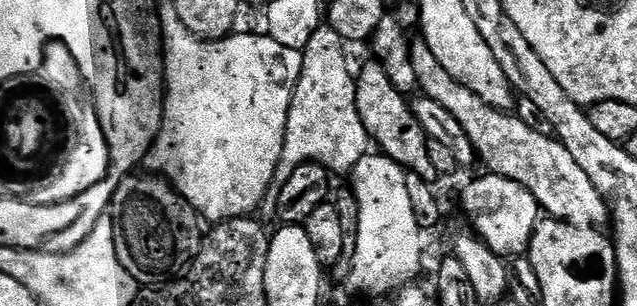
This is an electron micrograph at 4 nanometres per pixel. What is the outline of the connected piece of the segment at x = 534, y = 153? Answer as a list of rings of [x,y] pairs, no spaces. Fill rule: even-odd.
[[[418,39],[411,44],[410,58],[412,68],[416,71],[417,88],[425,96],[436,99],[460,127],[464,127],[464,135],[472,143],[477,160],[487,165],[489,172],[495,177],[512,179],[520,183],[536,200],[539,210],[545,211],[558,221],[567,221],[583,227],[602,227],[608,221],[606,200],[592,187],[592,179],[584,175],[584,170],[572,155],[549,132],[528,127],[516,115],[492,107],[480,99],[468,87],[461,85],[432,55],[428,43]]]

